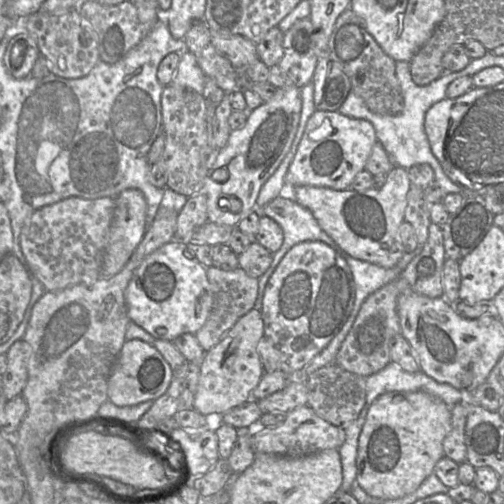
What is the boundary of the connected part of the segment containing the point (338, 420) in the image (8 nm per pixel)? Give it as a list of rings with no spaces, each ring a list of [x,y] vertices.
[[[332,363],[305,375],[309,405],[321,418],[346,429],[359,416],[366,402],[366,377]]]

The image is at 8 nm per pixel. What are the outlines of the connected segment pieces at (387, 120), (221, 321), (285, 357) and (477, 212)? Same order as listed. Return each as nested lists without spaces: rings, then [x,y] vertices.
[[[396,61],[395,68],[396,77],[399,81],[404,98],[404,109],[401,114],[391,116],[371,112],[366,106],[364,100],[353,90],[350,90],[346,100],[339,108],[338,112],[349,118],[369,121],[375,129],[378,142],[382,144],[394,166],[409,169],[417,164],[429,164],[435,174],[435,185],[442,188],[447,193],[461,193],[461,188],[453,183],[443,172],[440,163],[431,150],[429,140],[424,129],[424,118],[427,110],[435,103],[446,98],[446,90],[449,84],[461,77],[461,75],[459,75],[459,71],[445,72],[441,77],[430,84],[419,86],[412,80],[409,62]]]
[[[214,265],[207,268],[208,280],[213,293],[213,305],[204,325],[195,336],[205,352],[213,348],[235,323],[254,308],[258,295],[258,278],[249,276],[241,267],[225,271]]]
[[[305,241],[294,245],[276,267],[264,291],[260,311],[264,333],[258,344],[264,371],[301,375],[304,367],[324,350],[342,329],[353,310],[355,299],[354,278],[349,265],[341,255],[321,241]]]
[[[464,197],[461,207],[442,226],[446,257],[461,261],[483,240],[494,219],[483,197]]]

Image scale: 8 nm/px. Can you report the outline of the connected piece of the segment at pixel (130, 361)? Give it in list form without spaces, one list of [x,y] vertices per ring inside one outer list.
[[[139,339],[126,340],[108,378],[108,399],[118,407],[155,401],[166,392],[172,379],[169,363],[153,345]]]

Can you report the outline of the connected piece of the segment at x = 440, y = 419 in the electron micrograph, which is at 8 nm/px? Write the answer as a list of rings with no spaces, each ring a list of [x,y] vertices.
[[[387,392],[370,406],[358,440],[357,483],[379,499],[413,493],[443,458],[443,441],[451,427],[451,407],[423,392]]]

